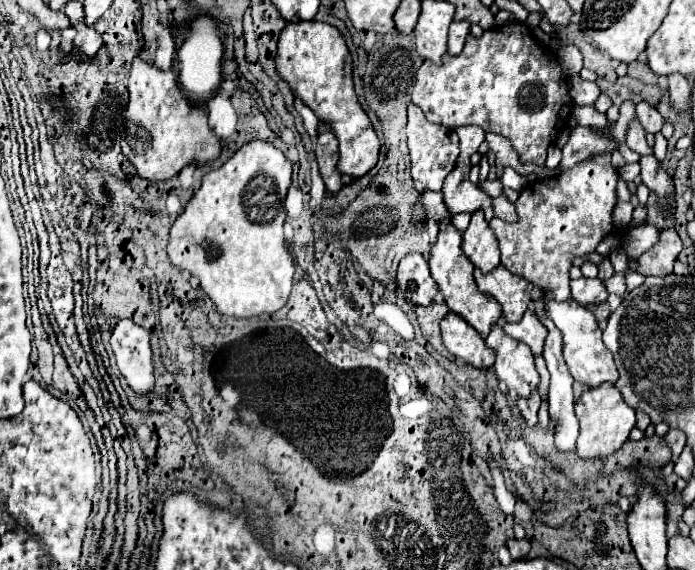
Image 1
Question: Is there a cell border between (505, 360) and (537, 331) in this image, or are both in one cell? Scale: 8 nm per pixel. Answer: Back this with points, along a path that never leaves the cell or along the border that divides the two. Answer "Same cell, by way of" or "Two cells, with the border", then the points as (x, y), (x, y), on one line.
Two cells, with the border (502, 322), (503, 331), (508, 336), (514, 338), (514, 340), (519, 340), (520, 342), (527, 344), (530, 347), (530, 350), (535, 354), (535, 356)

